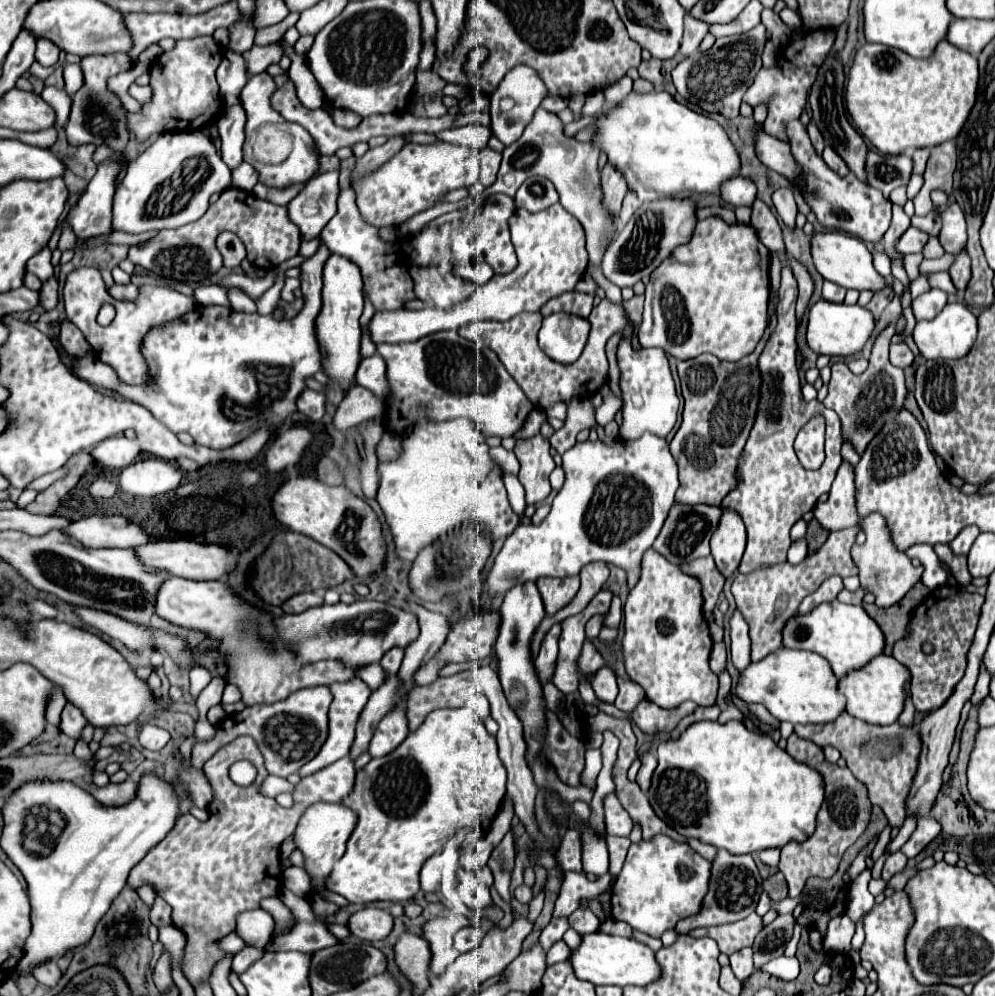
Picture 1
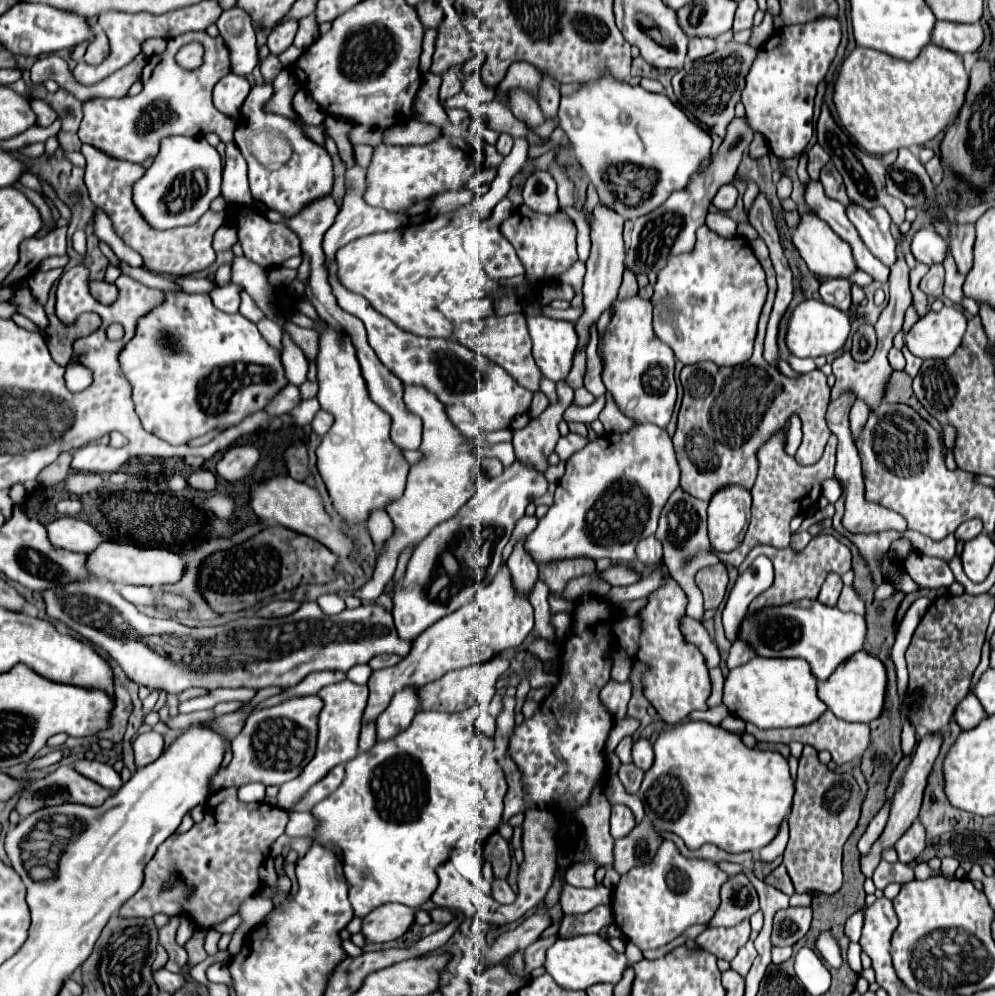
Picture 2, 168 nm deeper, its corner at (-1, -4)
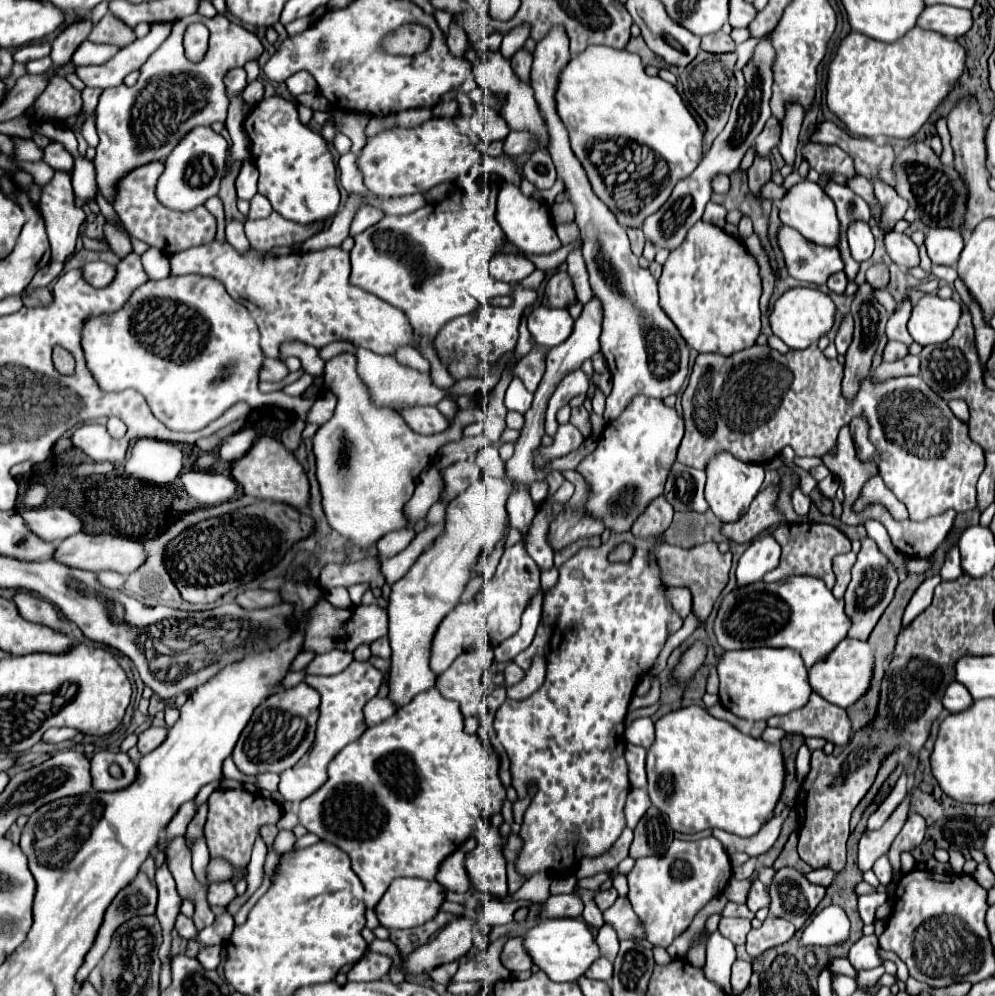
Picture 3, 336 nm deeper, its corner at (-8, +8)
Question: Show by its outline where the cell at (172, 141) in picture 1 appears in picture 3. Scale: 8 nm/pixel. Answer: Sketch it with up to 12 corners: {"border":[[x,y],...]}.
{"border":[[189,131],[165,159],[155,187],[173,211],[219,193],[227,141]]}

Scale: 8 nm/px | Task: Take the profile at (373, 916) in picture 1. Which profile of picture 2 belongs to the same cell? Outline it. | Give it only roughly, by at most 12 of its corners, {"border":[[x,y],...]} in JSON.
{"border":[[384,903],[362,921],[372,943],[402,937],[416,909]]}

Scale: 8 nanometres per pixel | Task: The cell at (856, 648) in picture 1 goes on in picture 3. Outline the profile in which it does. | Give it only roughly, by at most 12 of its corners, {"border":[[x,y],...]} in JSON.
{"border":[[817,577],[723,597],[723,649],[789,647],[807,669],[853,621]]}

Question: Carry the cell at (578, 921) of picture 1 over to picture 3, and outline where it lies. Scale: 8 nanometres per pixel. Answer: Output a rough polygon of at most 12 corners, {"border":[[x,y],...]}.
{"border":[[617,891],[597,893],[599,911],[607,911],[617,901]]}

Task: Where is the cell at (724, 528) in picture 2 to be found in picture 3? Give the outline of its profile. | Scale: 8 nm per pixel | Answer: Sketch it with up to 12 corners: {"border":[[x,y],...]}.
{"border":[[719,453],[707,467],[705,499],[735,523],[763,485],[763,467]]}

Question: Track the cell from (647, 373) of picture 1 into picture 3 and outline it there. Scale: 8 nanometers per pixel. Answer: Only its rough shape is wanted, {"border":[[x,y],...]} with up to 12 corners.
{"border":[[561,27],[537,43],[531,87],[603,303],[615,377],[605,421],[633,397],[675,395],[689,347],[657,281],[593,193],[557,115]]}

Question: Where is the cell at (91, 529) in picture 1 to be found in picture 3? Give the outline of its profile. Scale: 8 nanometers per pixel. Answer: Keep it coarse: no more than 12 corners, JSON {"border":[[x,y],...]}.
{"border":[[69,509],[21,511],[29,529],[45,541],[83,531]]}

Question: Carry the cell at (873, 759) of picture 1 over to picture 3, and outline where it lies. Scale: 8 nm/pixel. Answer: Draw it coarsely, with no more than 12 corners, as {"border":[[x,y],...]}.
{"border":[[813,695],[775,727],[845,747],[853,735],[845,709]]}

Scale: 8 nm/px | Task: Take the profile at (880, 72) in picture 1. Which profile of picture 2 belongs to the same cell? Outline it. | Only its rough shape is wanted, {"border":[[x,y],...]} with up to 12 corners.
{"border":[[856,47],[834,83],[872,155],[924,145],[964,103],[962,57]]}

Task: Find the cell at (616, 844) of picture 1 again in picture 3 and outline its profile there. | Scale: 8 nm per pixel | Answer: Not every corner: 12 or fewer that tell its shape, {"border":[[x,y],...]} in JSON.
{"border":[[649,807],[633,829],[629,857],[663,855],[673,841],[667,815]]}

